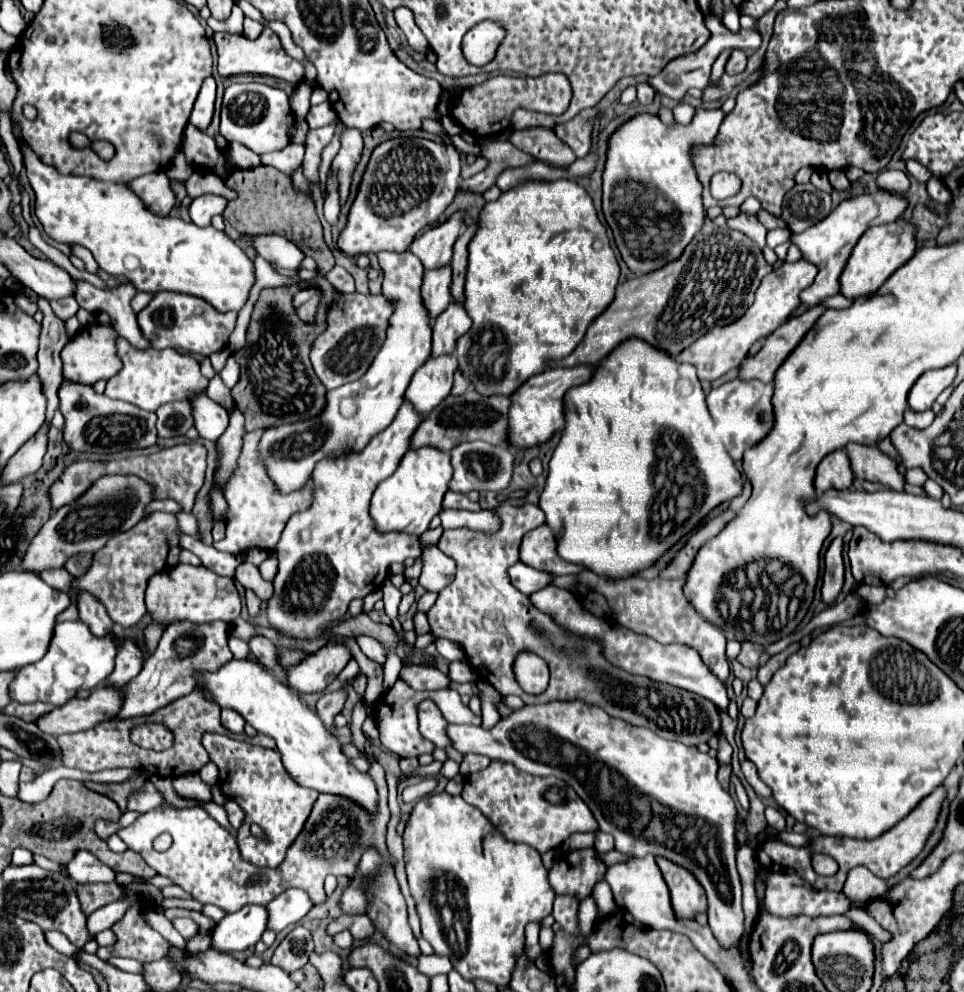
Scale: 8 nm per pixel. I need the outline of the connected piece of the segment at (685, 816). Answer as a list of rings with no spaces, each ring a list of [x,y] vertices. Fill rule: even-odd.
[[[582,700],[526,704],[510,716],[500,718],[492,728],[450,724],[448,736],[452,746],[462,754],[482,754],[490,760],[510,762],[532,776],[556,776],[564,780],[588,804],[600,830],[616,838],[616,850],[632,856],[664,856],[694,874],[708,896],[708,926],[722,946],[732,946],[732,942],[742,936],[742,886],[736,870],[738,810],[730,794],[724,792],[716,780],[716,758],[702,754],[696,746],[664,740],[646,726],[632,726],[622,718],[608,716],[600,706]]]

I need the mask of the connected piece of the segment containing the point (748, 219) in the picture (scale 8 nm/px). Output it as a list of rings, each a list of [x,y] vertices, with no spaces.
[[[738,214],[736,218],[728,220],[728,228],[732,230],[740,230],[742,234],[746,234],[754,244],[758,244],[760,248],[766,246],[766,228],[758,222],[758,218],[754,214]]]

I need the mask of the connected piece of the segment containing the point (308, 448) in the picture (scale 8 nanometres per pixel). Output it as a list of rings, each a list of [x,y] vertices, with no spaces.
[[[408,250],[400,254],[380,252],[378,262],[384,270],[382,292],[396,302],[396,310],[390,318],[388,338],[376,354],[370,370],[364,374],[364,378],[330,390],[326,394],[326,406],[318,416],[266,428],[260,438],[260,460],[280,494],[304,488],[320,460],[362,452],[366,444],[394,420],[414,372],[428,360],[432,346],[432,324],[420,300],[420,284],[424,274],[422,262]]]

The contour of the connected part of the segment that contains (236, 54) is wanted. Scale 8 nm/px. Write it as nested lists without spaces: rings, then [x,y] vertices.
[[[264,26],[262,34],[256,40],[248,40],[244,36],[226,34],[226,32],[215,32],[213,41],[217,48],[217,70],[220,76],[252,73],[275,77],[292,84],[298,84],[301,81],[301,63],[286,54],[286,50],[280,44],[280,38],[268,26]]]

